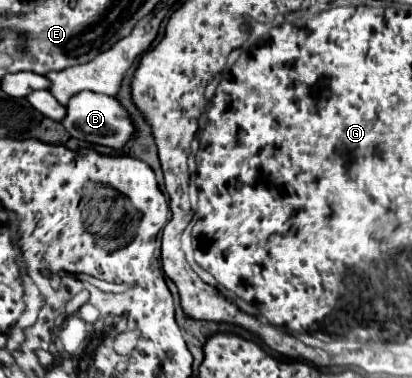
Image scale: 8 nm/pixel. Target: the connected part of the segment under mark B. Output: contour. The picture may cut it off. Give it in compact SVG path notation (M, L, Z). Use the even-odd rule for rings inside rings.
M82 91L70 97L70 101L66 103L66 117L60 123L74 139L86 141L90 145L106 145L112 149L122 149L124 143L134 133L134 125L126 109L122 109L114 97L92 93L92 91Z

